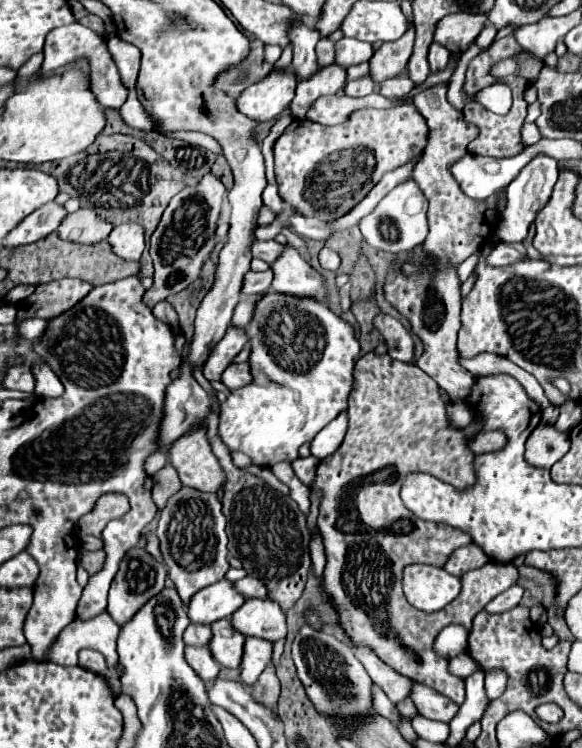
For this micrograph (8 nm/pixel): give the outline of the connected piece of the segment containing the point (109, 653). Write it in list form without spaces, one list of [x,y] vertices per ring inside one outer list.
[[[107,611],[99,613],[97,617],[93,619],[87,619],[87,621],[81,621],[81,619],[75,619],[72,621],[55,640],[52,645],[48,660],[57,665],[77,665],[77,653],[83,649],[83,647],[93,647],[97,649],[99,653],[105,655],[105,661],[107,661],[107,671],[101,673],[101,677],[107,681],[109,689],[113,691],[113,695],[117,697],[121,691],[119,691],[119,675],[115,671],[115,665],[117,665],[117,651],[115,651],[115,643],[117,643],[117,637],[119,637],[119,625],[111,619],[111,615]]]

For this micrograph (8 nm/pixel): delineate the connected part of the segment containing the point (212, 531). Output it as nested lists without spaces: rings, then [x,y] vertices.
[[[183,487],[167,501],[167,507],[159,513],[157,537],[161,543],[167,573],[173,579],[177,593],[185,605],[189,605],[191,597],[199,589],[225,577],[229,569],[227,535],[225,517],[221,513],[221,501],[217,495],[199,493],[195,489]]]

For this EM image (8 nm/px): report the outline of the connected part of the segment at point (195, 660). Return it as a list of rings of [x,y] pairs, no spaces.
[[[187,647],[185,657],[187,657],[187,663],[195,669],[195,673],[199,673],[199,677],[203,677],[203,681],[217,679],[221,665],[213,659],[209,647]]]

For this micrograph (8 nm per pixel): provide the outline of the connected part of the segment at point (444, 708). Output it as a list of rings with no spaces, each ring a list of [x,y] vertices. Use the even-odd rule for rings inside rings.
[[[413,681],[413,691],[411,691],[411,699],[417,707],[417,711],[427,717],[427,719],[433,719],[433,721],[443,721],[443,723],[449,723],[457,711],[459,711],[459,705],[449,701],[447,697],[443,697],[441,693],[437,693],[435,689],[431,687],[425,687],[425,685],[419,685]]]

